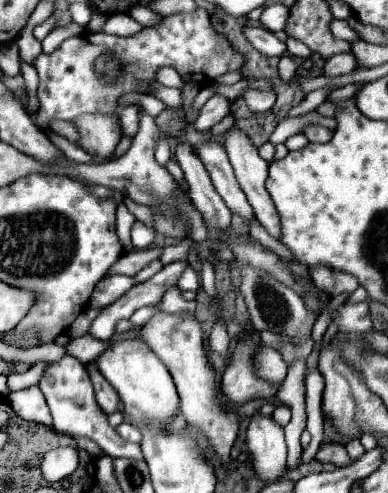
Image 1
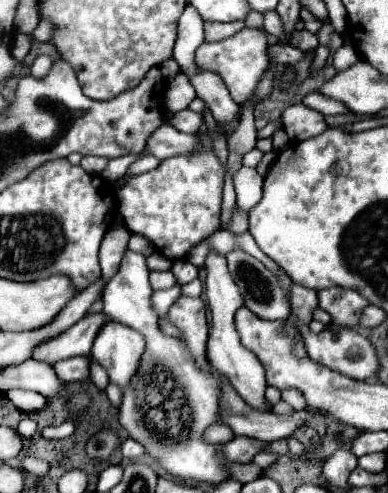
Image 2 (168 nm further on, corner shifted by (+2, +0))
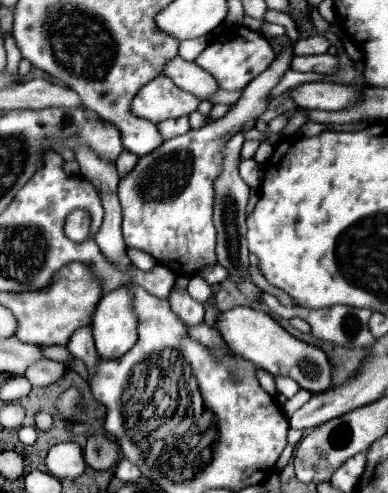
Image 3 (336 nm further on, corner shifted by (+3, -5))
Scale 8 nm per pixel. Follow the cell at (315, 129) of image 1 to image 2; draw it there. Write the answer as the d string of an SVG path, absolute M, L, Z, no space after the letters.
M292 105L282 113L282 121L284 121L284 131L288 133L290 141L304 141L308 137L316 137L318 133L324 133L328 129L324 115L308 109L306 105Z

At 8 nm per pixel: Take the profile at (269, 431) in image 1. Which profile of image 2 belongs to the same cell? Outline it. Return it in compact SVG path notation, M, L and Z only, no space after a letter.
M210 251L204 263L206 269L206 297L208 297L208 307L212 311L212 331L208 337L206 345L206 355L210 357L210 363L224 375L228 375L230 383L238 391L238 395L258 411L270 411L272 405L266 401L264 391L266 391L266 381L264 381L264 369L260 361L256 359L254 353L250 353L246 347L242 347L238 333L234 329L234 313L242 305L242 295L238 295L238 287L230 277L226 257L218 255L216 251Z

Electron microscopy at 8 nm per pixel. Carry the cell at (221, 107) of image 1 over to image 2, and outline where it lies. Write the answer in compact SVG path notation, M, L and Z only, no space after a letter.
M184 109L184 111L176 113L174 119L172 119L172 125L182 133L198 133L202 123L204 123L204 115L196 113L196 111L190 111L190 109Z

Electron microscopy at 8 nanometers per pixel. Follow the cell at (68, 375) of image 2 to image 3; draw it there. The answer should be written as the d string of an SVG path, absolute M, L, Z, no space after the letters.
M43 358L25 370L25 378L31 382L31 386L49 386L63 374L63 370L65 366L61 362Z

